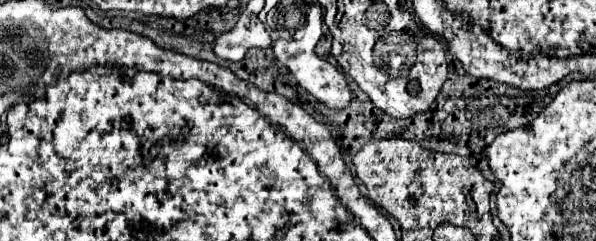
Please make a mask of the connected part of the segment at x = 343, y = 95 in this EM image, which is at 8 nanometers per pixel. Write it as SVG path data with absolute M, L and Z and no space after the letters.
M306 23L306 33L300 41L278 39L278 41L274 41L272 49L274 49L276 59L290 69L290 73L296 77L296 81L302 89L306 89L316 101L320 101L328 109L340 111L340 109L346 109L350 99L352 99L350 89L348 89L348 83L346 83L346 77L334 65L330 65L326 59L320 59L316 55L314 47L316 47L320 35L322 35L322 23Z

